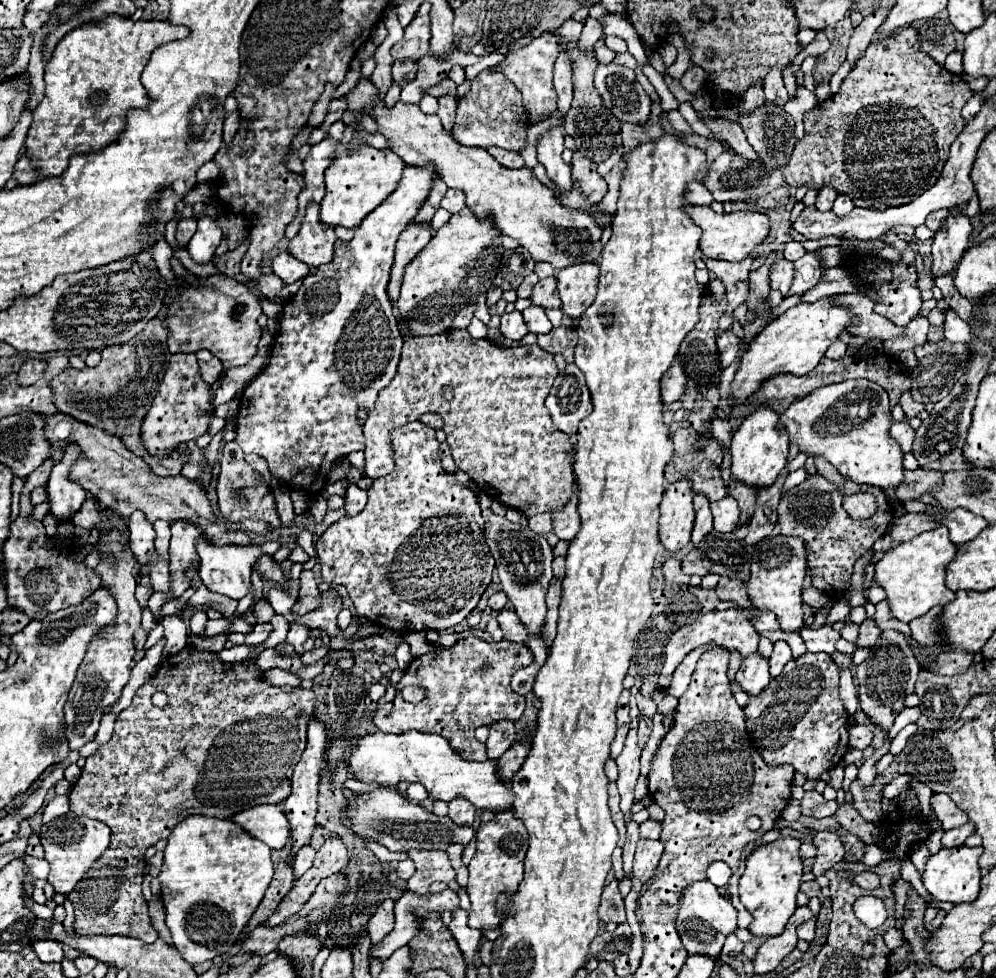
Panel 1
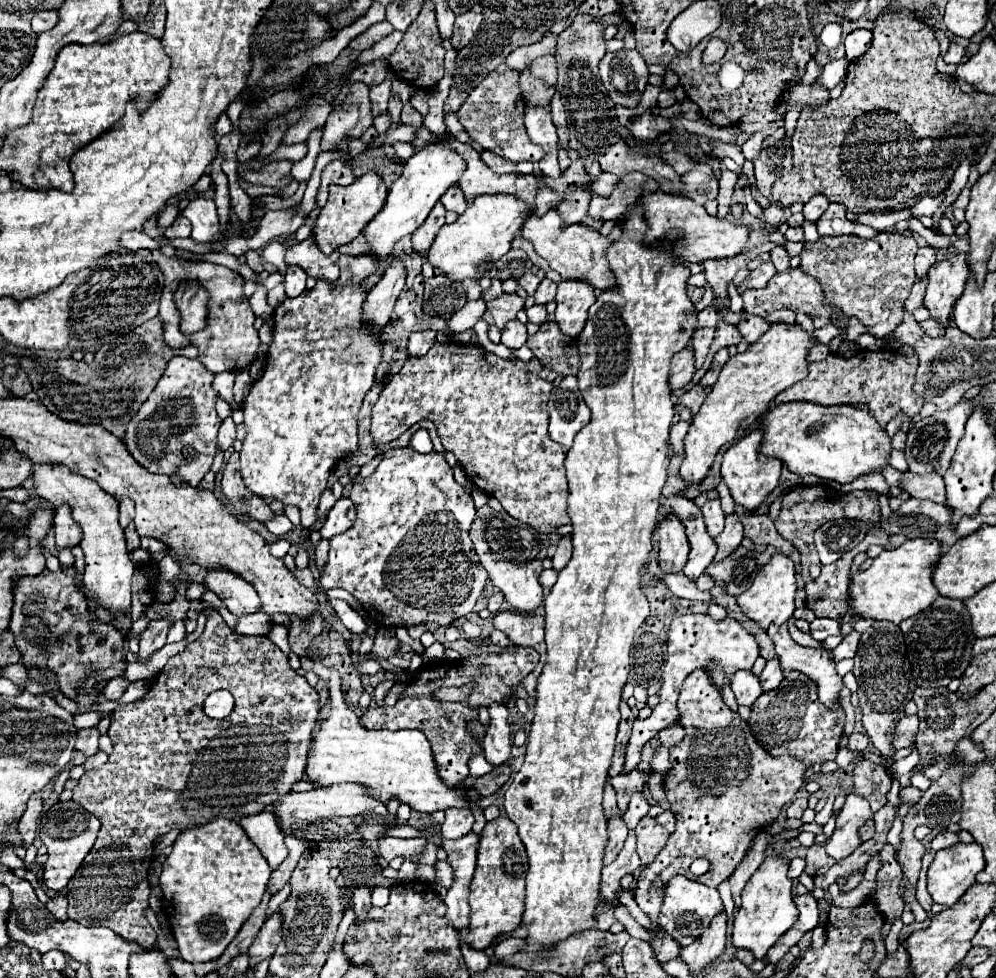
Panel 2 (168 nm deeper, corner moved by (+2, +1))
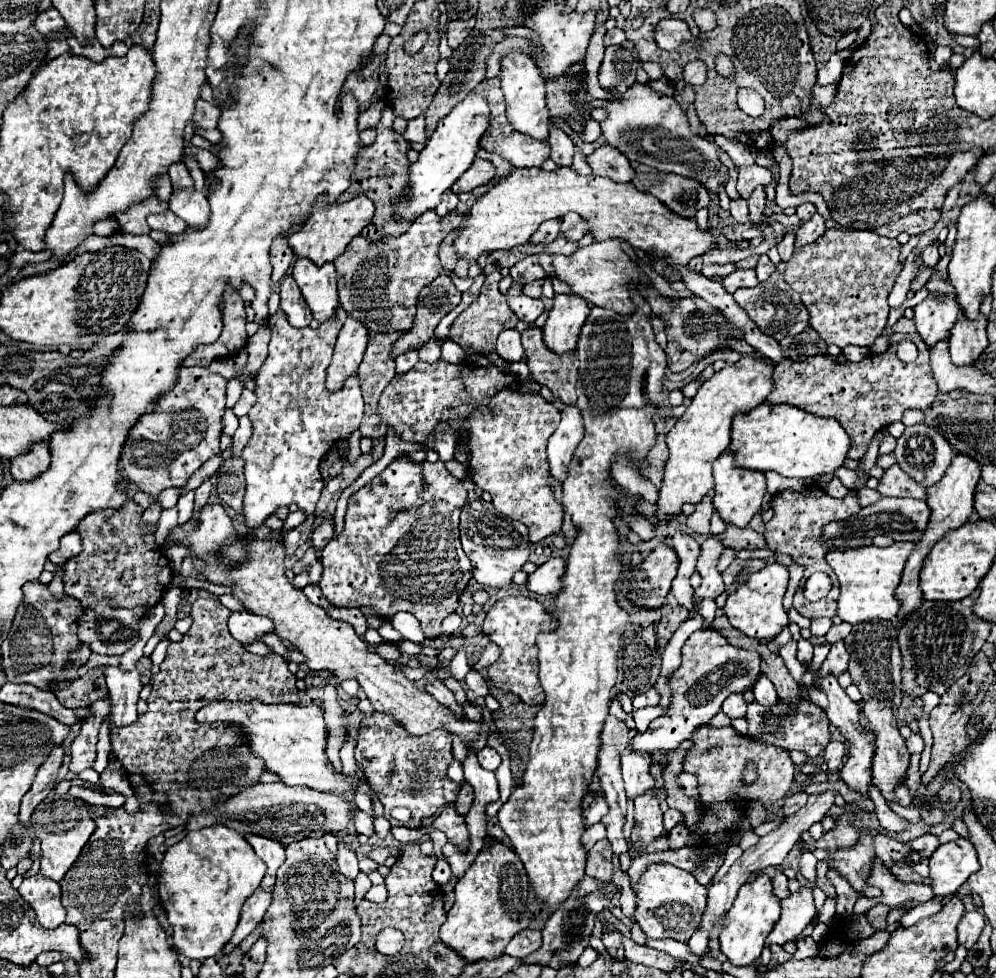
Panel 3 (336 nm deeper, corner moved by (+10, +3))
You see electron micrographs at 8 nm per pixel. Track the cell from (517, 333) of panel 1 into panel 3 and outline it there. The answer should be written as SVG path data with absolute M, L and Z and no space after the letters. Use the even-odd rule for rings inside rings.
M506 329L498 335L498 343L496 343L496 353L508 361L508 363L514 363L514 361L522 361L526 355L524 355L524 347L520 343L520 333L516 329Z

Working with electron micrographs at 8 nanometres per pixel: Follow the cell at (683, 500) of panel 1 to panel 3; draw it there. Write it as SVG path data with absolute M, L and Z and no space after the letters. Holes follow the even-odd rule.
M658 545L648 559L620 575L616 591L638 609L660 609L676 577L676 569L676 553L666 545Z

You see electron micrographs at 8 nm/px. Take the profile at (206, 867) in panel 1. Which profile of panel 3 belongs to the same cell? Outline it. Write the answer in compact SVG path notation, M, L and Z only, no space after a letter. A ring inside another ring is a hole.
M224 825L190 831L182 841L168 847L158 877L158 893L174 927L174 945L182 955L198 961L218 955L238 925L244 901L258 889L264 873L266 865L250 849L250 843Z

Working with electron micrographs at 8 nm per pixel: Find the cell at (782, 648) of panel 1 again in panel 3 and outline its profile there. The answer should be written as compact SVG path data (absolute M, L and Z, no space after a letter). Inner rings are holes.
M760 675L760 679L756 681L756 685L754 685L754 697L756 697L756 703L760 703L760 705L764 705L764 707L776 705L778 695L776 695L776 691L774 691L772 681L770 681L766 675Z

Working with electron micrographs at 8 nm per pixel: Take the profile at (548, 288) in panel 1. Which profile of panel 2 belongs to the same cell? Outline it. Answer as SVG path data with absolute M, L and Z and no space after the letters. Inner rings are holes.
M544 279L544 281L538 285L538 291L536 291L536 295L534 295L536 303L546 305L548 301L554 301L554 297L556 297L556 283L552 283L550 279Z

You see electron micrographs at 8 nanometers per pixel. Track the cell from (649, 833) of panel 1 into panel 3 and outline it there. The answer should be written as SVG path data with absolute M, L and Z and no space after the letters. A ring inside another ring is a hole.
M668 809L666 813L664 813L664 827L670 831L674 825L678 825L678 823L682 823L684 821L684 815L678 811L678 809Z

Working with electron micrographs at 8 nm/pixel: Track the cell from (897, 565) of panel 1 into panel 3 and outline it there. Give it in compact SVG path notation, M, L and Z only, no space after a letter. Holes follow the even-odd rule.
M894 543L886 549L876 545L856 547L856 549L838 549L832 547L826 553L826 561L840 581L838 597L838 617L850 625L862 623L868 619L892 619L900 609L900 601L894 597L894 589L900 583L904 563L912 553L914 543Z

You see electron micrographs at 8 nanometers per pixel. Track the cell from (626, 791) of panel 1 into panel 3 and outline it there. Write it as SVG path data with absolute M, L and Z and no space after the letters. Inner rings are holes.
M700 629L692 633L682 649L680 669L668 677L672 685L672 703L668 713L654 719L646 733L638 733L632 739L632 749L642 753L676 749L682 741L690 739L696 729L710 723L730 693L744 693L754 687L756 679L762 675L760 661L762 659L756 651L732 647L714 629Z

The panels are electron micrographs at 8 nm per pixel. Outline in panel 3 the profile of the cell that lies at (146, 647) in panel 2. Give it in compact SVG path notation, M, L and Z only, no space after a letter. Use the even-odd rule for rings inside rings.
M142 657L136 665L134 671L104 671L106 685L108 685L108 695L110 695L110 715L108 715L108 725L110 729L126 727L136 721L136 703L138 703L138 693L142 689L140 683L140 669L152 667L150 657Z

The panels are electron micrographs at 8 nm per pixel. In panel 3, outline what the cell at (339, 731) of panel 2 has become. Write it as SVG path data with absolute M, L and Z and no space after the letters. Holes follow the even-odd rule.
M212 701L206 707L202 707L196 713L198 723L224 723L238 727L246 743L250 745L250 751L264 761L264 769L268 773L274 773L280 777L284 785L304 785L310 789L326 791L326 793L352 793L354 789L362 789L362 783L356 777L344 777L342 773L336 773L332 769L332 763L326 757L326 743L328 743L328 731L324 721L324 711L316 705L298 707L298 705L266 705L262 701L248 701L248 703L230 703L230 701Z

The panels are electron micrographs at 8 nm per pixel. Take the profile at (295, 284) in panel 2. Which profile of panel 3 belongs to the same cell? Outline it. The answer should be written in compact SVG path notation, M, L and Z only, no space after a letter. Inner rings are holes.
M286 275L280 285L280 307L286 313L286 319L292 323L292 327L308 327L312 321L310 307L306 305L296 281L292 275Z

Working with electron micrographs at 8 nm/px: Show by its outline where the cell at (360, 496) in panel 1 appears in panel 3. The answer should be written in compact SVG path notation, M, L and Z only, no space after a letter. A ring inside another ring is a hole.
M324 521L322 525L318 525L316 529L314 529L314 533L312 533L312 537L310 537L310 547L316 551L316 553L320 553L326 545L328 545L328 541L334 537L334 525L332 525L332 521Z

